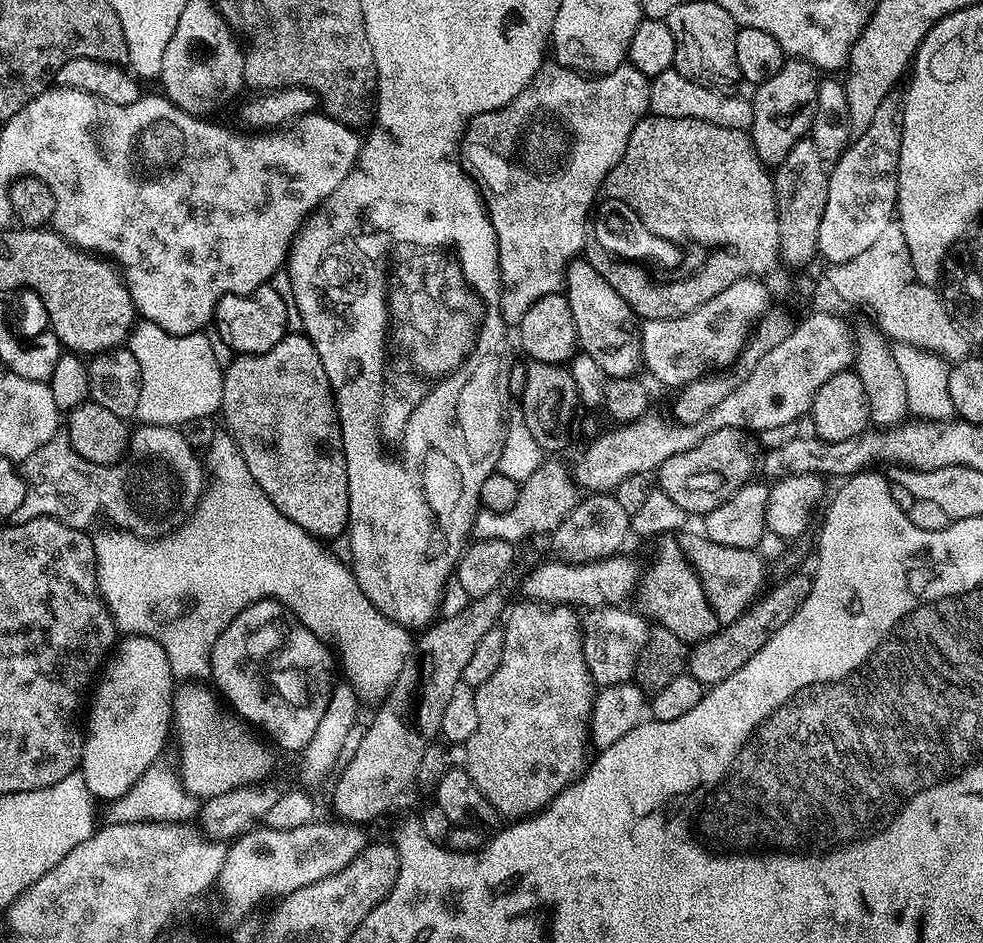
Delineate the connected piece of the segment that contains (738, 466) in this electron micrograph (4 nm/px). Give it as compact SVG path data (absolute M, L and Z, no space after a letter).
M723 428L714 430L708 436L702 438L690 450L682 450L682 454L674 454L674 458L666 458L662 466L654 473L655 483L667 494L677 506L689 514L703 514L722 506L743 485L753 479L752 471L758 468L758 440L753 433L744 432L740 428Z

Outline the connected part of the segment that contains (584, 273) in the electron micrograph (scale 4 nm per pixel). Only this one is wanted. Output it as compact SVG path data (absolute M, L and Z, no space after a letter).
M583 258L573 260L564 271L563 291L570 302L570 314L574 314L576 342L579 351L589 355L590 358L594 358L594 361L598 362L608 378L616 376L635 377L638 372L636 367L639 369L642 364L640 329L637 324L636 313L624 301L622 294L618 294L618 290L614 290L614 286L610 286L610 282L606 282L606 278L602 278L602 274L598 274L598 270L594 270L594 266L590 266L590 262Z

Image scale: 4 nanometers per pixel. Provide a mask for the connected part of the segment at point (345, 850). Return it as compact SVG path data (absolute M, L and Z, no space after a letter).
M323 818L294 830L274 830L267 826L257 826L250 832L236 837L227 847L228 853L222 862L218 888L222 896L247 908L253 901L260 904L266 896L283 898L310 882L322 882L330 874L338 874L350 862L354 862L364 848L368 847L370 837L361 825L351 822L331 824Z

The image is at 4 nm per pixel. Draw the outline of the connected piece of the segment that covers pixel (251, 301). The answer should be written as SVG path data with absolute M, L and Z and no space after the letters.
M266 283L248 296L239 296L238 294L223 296L216 303L214 328L216 324L216 332L220 335L221 340L219 343L233 348L233 353L257 356L260 352L278 346L278 342L282 342L285 336L289 335L288 312L290 316L289 301L280 295L271 283Z

